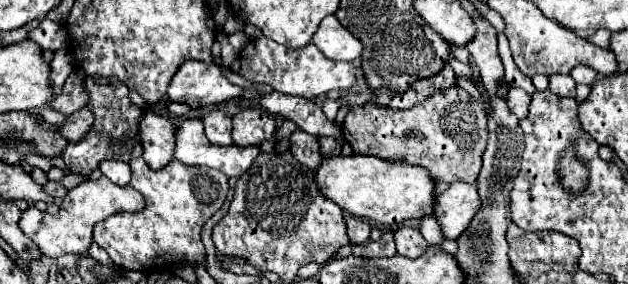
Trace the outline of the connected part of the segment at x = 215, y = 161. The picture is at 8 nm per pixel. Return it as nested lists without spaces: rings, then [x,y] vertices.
[[[185,119],[177,127],[175,159],[185,165],[221,169],[227,177],[241,177],[259,155],[259,147],[219,147],[209,143],[199,119]]]

